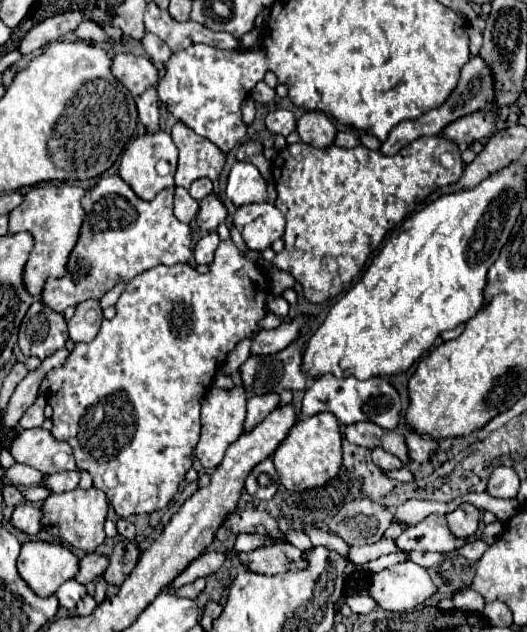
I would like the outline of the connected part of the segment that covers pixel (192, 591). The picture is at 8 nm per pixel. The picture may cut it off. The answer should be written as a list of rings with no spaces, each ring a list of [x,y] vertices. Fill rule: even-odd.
[[[197,578],[193,584],[179,588],[177,594],[179,594],[179,596],[187,596],[187,598],[197,598],[203,590],[205,590],[205,578]]]

